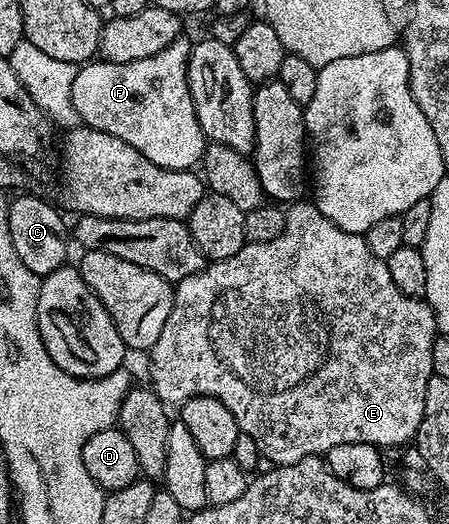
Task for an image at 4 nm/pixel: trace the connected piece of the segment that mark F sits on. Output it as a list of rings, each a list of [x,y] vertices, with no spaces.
[[[174,40],[161,54],[141,58],[137,62],[109,64],[88,62],[73,78],[73,106],[86,127],[129,142],[133,150],[141,150],[149,162],[169,170],[191,170],[203,159],[208,139],[197,122],[193,98],[189,94],[187,63],[192,41]]]

